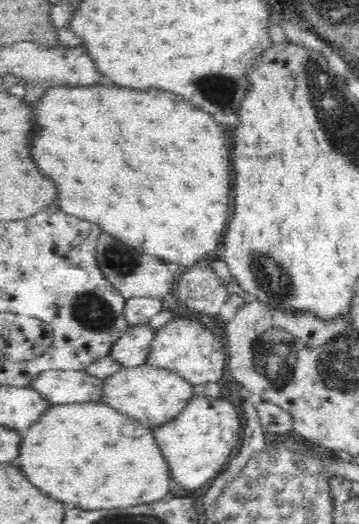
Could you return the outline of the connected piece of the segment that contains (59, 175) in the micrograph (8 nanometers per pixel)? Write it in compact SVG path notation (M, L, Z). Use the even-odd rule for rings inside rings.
M93 85L93 87L65 87L49 89L37 107L35 113L39 117L39 129L33 137L33 151L39 167L51 175L57 185L59 185L59 205L65 213L71 213L79 219L87 219L94 224L103 227L102 231L114 235L123 244L139 249L143 253L152 255L158 259L165 259L165 263L181 263L186 268L193 265L207 264L213 259L213 255L219 251L227 223L229 223L229 211L231 211L231 199L233 199L233 175L231 175L231 139L225 135L223 127L215 121L210 113L205 113L203 108L197 109L193 103L183 101L178 95L169 93L157 93L153 91L133 91L133 89L113 89L103 87L103 85Z

